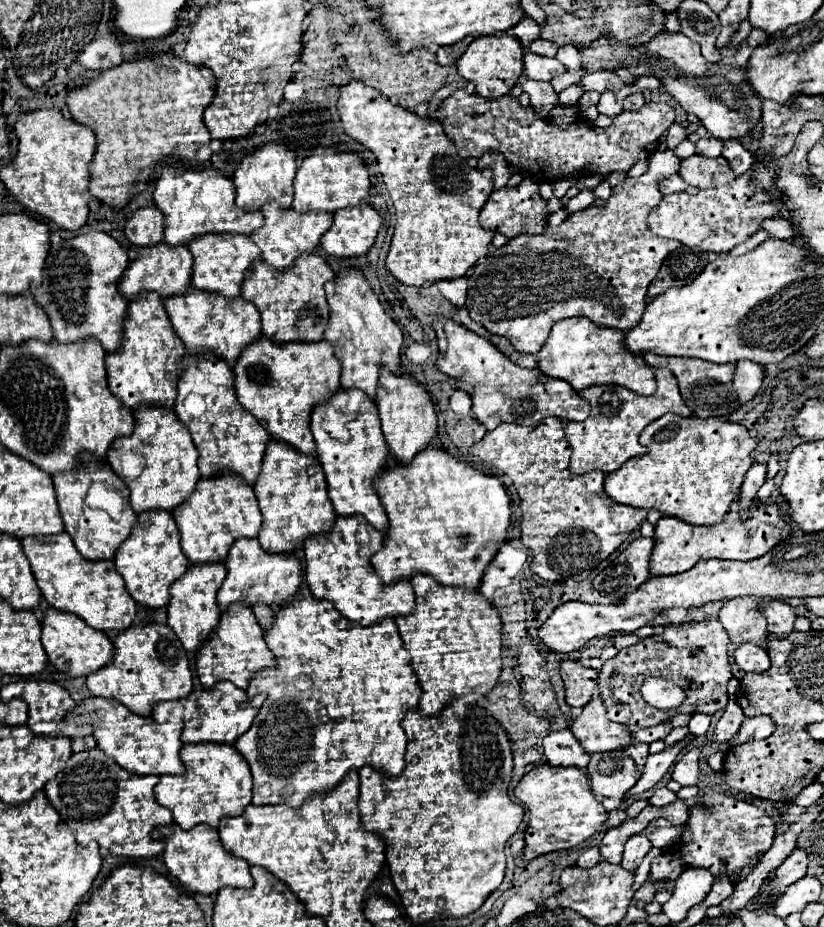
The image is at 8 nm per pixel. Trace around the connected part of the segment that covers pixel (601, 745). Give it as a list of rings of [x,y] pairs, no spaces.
[[[594,695],[582,707],[582,713],[572,721],[570,731],[580,741],[584,751],[590,755],[600,751],[624,749],[632,743],[632,733],[628,731],[628,727],[620,723],[612,723],[606,717],[600,695]]]

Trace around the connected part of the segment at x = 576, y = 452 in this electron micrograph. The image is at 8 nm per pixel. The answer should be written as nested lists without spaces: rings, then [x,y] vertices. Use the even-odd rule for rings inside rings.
[[[664,367],[656,369],[656,381],[658,381],[658,389],[654,395],[648,397],[636,395],[624,387],[588,387],[582,391],[582,397],[590,403],[592,411],[590,417],[582,423],[578,421],[566,423],[566,437],[572,447],[568,469],[572,473],[588,473],[594,469],[612,473],[624,461],[646,453],[646,447],[638,445],[638,435],[648,423],[662,417],[664,413],[678,413],[682,417],[692,415],[692,411],[686,407],[686,403],[680,397],[676,377],[672,375],[670,369]]]

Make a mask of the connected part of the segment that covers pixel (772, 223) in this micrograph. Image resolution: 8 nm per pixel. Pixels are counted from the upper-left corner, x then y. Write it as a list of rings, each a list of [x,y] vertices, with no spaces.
[[[774,217],[768,219],[768,221],[764,221],[762,229],[768,231],[768,235],[776,237],[776,239],[790,239],[796,233],[790,221],[786,221],[786,219],[780,221],[780,219],[774,219]]]

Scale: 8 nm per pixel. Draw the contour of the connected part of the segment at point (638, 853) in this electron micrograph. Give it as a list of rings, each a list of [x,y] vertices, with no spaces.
[[[650,823],[650,825],[646,827],[646,831],[636,833],[636,835],[632,835],[632,837],[628,839],[628,843],[626,843],[626,847],[624,847],[624,859],[622,859],[622,867],[624,867],[624,869],[634,871],[634,869],[642,863],[642,857],[644,857],[644,855],[650,851],[650,847],[652,847],[648,835],[650,835],[652,831],[656,831],[656,829],[658,829],[658,827],[656,827],[654,823]]]

